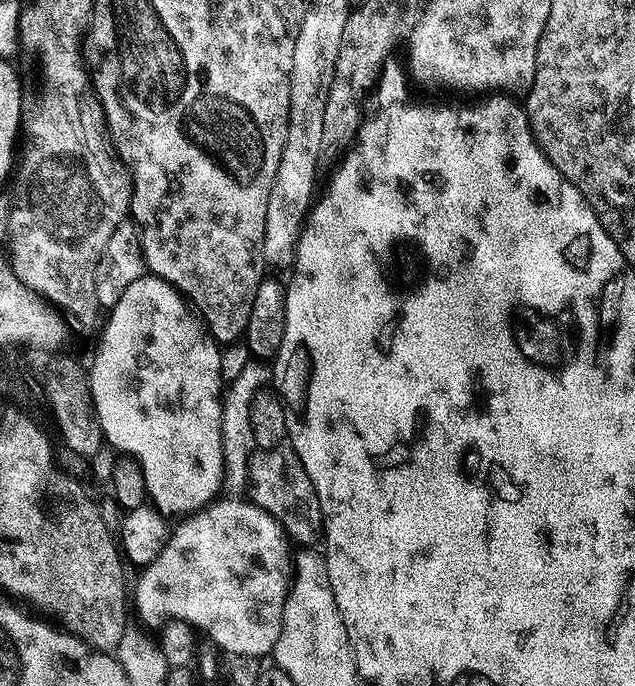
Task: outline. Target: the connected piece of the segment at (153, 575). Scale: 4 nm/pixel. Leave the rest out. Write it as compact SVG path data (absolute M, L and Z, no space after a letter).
M248 498L217 499L177 524L180 525L171 529L162 554L146 565L136 580L135 611L137 608L144 620L164 616L186 622L197 633L205 632L217 649L228 648L231 654L257 658L264 658L267 652L269 655L282 630L282 610L294 575L294 556L291 551L288 553L290 541L284 527Z

